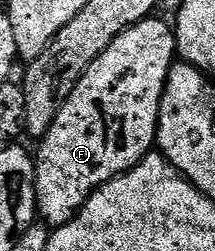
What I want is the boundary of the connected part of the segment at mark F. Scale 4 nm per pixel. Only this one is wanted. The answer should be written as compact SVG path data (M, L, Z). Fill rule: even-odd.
M149 17L142 20L141 23L135 23L130 29L126 29L114 40L111 45L103 51L97 59L92 62L90 69L86 69L86 73L76 82L74 93L70 93L70 97L66 101L66 105L62 105L62 109L58 113L58 117L54 117L54 125L50 125L50 129L45 133L43 139L39 140L37 151L34 151L34 162L36 165L36 210L39 218L47 223L49 228L55 229L69 223L73 217L78 214L84 207L89 197L94 191L104 183L116 179L123 173L129 171L134 165L138 165L144 160L145 155L153 150L156 143L156 126L158 125L158 117L160 116L160 106L162 105L162 93L168 84L168 74L172 68L172 64L177 62L176 54L176 32L173 24L168 23L164 19L156 19L160 17Z

